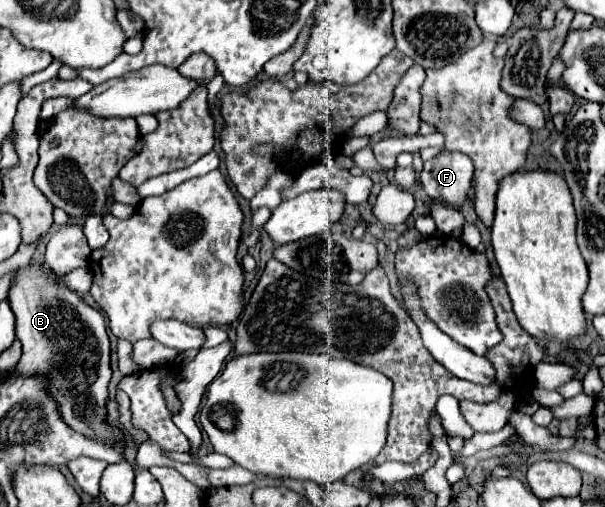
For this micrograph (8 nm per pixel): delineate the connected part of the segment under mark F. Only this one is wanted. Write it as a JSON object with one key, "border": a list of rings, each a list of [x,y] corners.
{"border":[[[441,151],[437,157],[425,161],[419,179],[431,199],[459,209],[471,189],[473,163],[459,151]]]}

